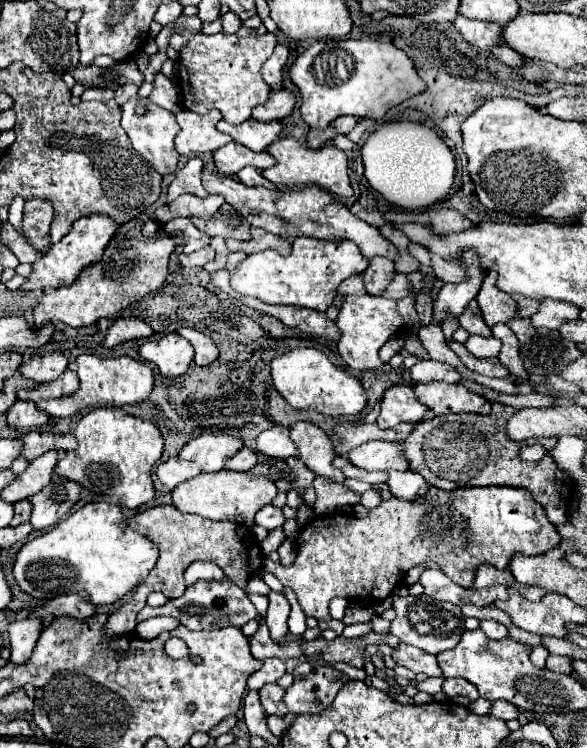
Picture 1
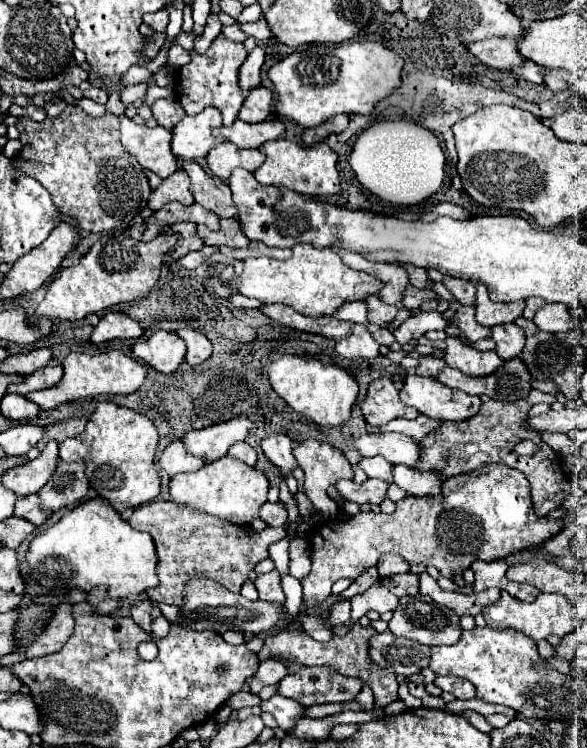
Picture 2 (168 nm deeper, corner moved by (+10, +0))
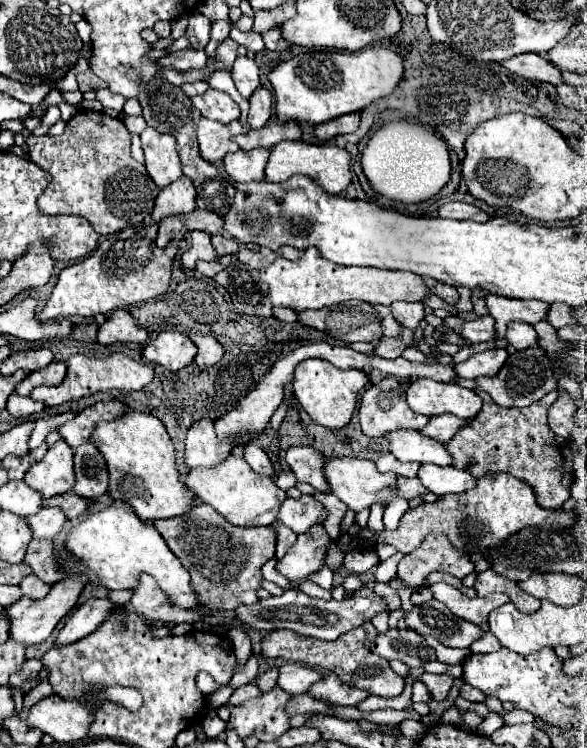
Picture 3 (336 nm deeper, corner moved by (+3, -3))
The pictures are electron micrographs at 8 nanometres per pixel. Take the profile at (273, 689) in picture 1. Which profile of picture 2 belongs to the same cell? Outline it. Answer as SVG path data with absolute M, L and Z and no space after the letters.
M274 694L270 700L262 702L260 708L262 708L262 712L272 714L272 716L276 718L278 726L280 726L284 732L290 732L290 730L294 728L296 720L302 718L302 712L304 712L304 708L302 708L298 702L294 702L294 700L290 700L290 698L284 698L284 696L280 696L280 694Z

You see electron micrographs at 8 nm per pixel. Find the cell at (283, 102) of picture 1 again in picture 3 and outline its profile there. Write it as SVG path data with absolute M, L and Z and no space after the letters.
M259 87L249 97L249 103L251 103L251 109L249 109L247 123L249 123L251 129L261 129L269 121L269 117L271 117L271 105L273 105L271 93L267 89Z

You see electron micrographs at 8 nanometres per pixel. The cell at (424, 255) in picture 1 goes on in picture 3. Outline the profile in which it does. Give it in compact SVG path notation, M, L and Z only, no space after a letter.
M458 287L457 291L460 295L459 301L456 303L455 307L458 312L470 312L473 310L473 305L471 302L471 290L466 287Z

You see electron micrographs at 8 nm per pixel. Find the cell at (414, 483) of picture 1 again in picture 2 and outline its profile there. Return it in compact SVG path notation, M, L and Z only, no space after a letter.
M394 466L392 470L394 474L394 484L400 486L404 492L408 492L408 496L438 496L442 482L438 480L438 476L428 476L422 472L416 472L414 468L408 466Z

